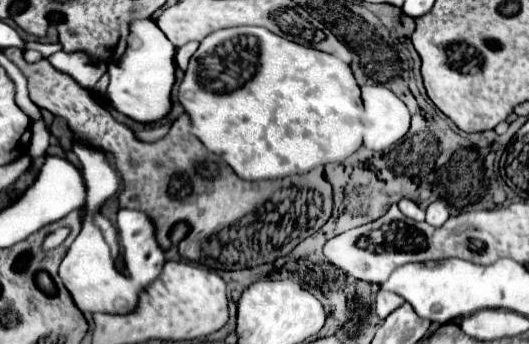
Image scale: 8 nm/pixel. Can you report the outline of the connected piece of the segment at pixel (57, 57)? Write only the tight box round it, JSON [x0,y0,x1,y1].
[47,52,105,90]

